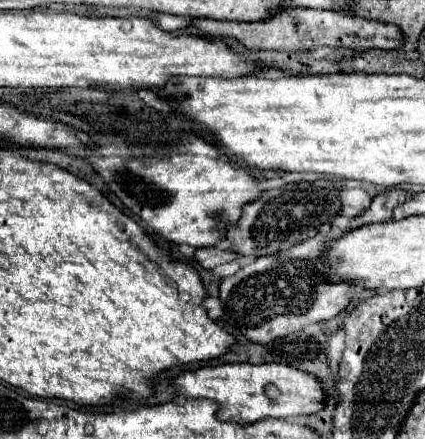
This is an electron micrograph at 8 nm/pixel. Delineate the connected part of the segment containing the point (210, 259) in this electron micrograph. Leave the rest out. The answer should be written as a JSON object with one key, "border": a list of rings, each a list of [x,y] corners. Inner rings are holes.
{"border":[[[201,247],[195,251],[195,261],[203,269],[213,269],[215,265],[227,263],[233,259],[235,259],[235,255],[229,249],[221,249],[221,247]]]}

